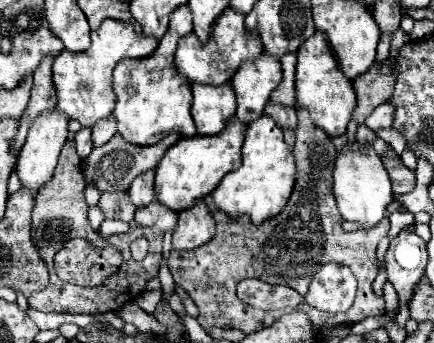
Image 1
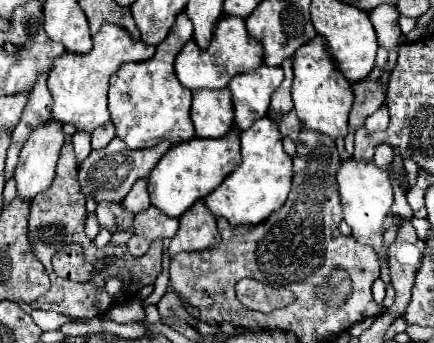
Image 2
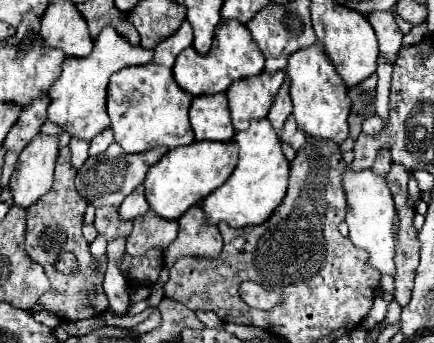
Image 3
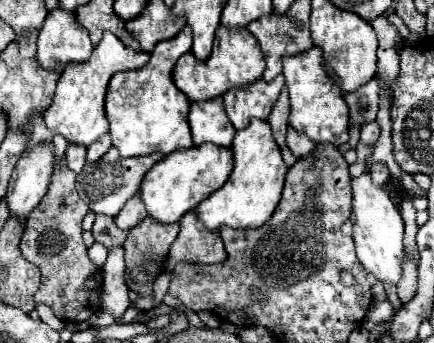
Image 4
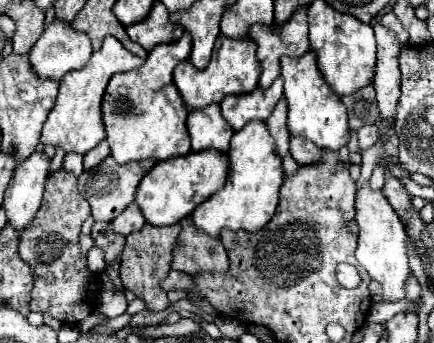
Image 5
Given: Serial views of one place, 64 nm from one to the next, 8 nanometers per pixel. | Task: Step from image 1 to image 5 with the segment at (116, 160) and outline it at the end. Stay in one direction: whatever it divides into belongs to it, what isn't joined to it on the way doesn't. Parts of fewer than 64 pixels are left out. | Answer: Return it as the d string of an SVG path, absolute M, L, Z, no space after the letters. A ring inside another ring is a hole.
M108 156L106 160L100 162L100 166L92 168L92 170L84 170L78 176L78 190L96 190L96 194L88 194L86 192L86 200L88 200L90 208L92 208L94 220L108 220L108 222L112 222L134 200L134 192L136 192L140 180L144 178L144 174L154 164L156 164L156 160L140 160L140 162L116 164L112 160L112 156Z

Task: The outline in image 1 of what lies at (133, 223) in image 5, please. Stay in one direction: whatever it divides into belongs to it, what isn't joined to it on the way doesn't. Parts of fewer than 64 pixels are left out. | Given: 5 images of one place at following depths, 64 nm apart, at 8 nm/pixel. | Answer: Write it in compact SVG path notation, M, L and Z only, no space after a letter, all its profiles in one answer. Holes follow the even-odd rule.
M152 168L150 172L142 172L140 176L136 176L136 180L132 182L128 194L136 208L142 208L154 200L154 174L156 170Z

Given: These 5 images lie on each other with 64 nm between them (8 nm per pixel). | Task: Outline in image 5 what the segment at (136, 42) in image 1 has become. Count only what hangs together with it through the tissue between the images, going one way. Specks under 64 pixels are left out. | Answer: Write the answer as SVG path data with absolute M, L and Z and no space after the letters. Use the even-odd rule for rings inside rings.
M106 36L102 48L92 52L88 64L80 70L72 70L62 76L60 90L54 108L48 114L48 120L42 130L42 144L62 146L64 152L80 152L86 154L92 150L100 140L104 140L104 120L102 120L102 96L106 90L108 80L116 72L128 72L144 64L144 58L128 52L114 36Z

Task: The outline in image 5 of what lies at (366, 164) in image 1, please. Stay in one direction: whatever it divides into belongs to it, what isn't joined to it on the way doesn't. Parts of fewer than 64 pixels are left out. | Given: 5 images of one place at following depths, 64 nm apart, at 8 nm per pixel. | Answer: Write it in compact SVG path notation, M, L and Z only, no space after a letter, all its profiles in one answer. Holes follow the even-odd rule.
M366 182L356 190L356 224L358 224L358 248L356 260L360 266L382 284L384 300L398 302L404 298L404 282L408 278L408 254L406 254L406 230L396 210L384 198L382 190L372 190Z

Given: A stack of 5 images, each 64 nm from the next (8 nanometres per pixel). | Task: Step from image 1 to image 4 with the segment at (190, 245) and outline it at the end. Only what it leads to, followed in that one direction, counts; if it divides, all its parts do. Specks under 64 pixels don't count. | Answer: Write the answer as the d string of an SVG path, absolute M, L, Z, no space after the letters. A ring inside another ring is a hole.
M196 210L186 212L180 220L180 234L172 242L166 270L172 272L178 262L194 262L194 264L222 264L226 260L224 244L218 232L206 230L198 220Z

